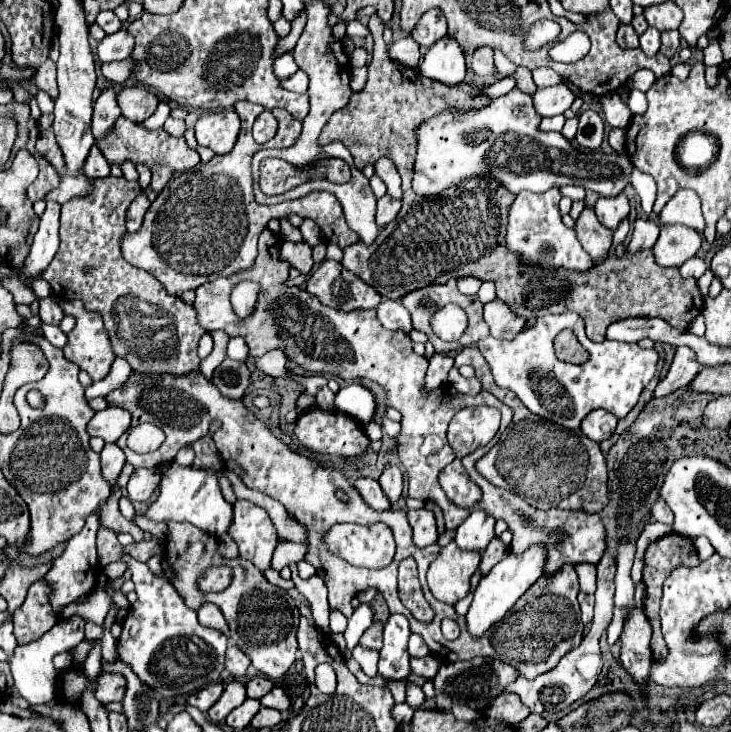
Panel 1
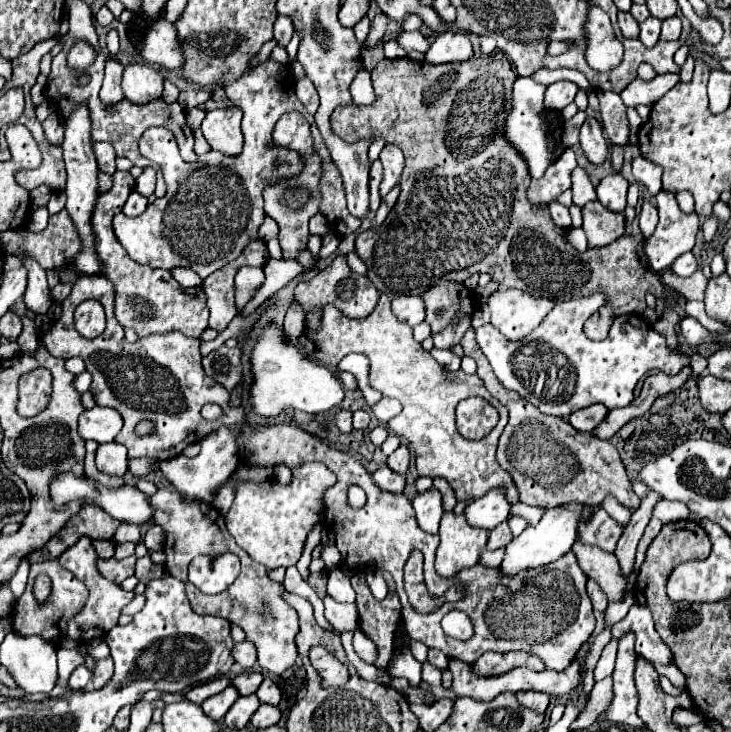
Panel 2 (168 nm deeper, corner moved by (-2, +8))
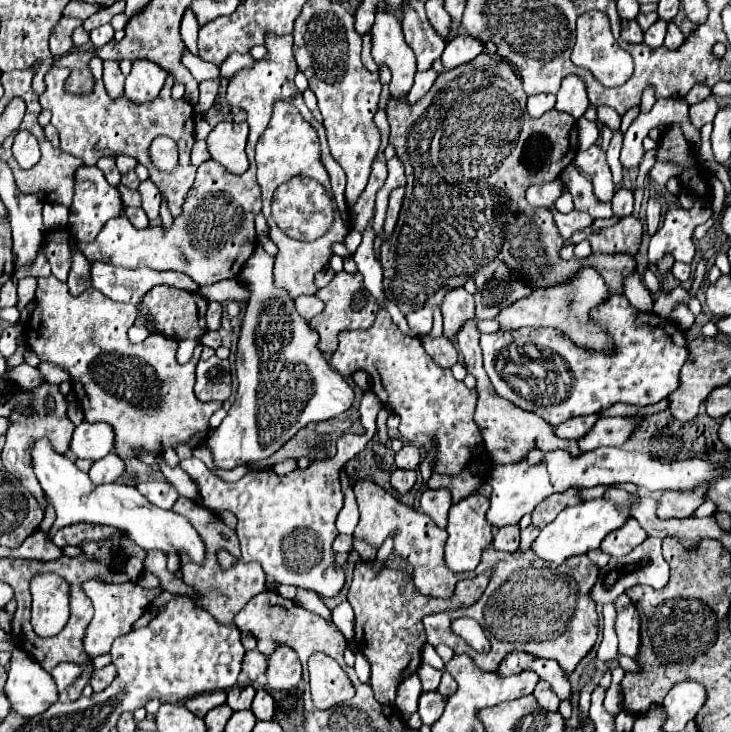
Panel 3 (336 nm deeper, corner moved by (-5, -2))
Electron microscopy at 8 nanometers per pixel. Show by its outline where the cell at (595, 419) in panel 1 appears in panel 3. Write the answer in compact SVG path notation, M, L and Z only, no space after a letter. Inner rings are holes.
M589 414L589 416L577 416L577 418L569 418L567 422L563 422L561 426L557 426L555 434L559 438L567 438L567 440L579 440L583 438L599 420L599 414Z

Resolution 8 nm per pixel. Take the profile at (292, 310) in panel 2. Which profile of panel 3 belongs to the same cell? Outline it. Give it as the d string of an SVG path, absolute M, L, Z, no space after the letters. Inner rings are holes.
M299 296L299 298L295 298L295 310L305 320L311 320L313 316L317 316L323 310L323 302L315 296Z

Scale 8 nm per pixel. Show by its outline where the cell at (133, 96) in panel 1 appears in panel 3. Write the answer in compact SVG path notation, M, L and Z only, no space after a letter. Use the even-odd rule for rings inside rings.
M133 62L133 68L125 80L125 96L135 104L151 102L165 86L167 74L153 62Z

